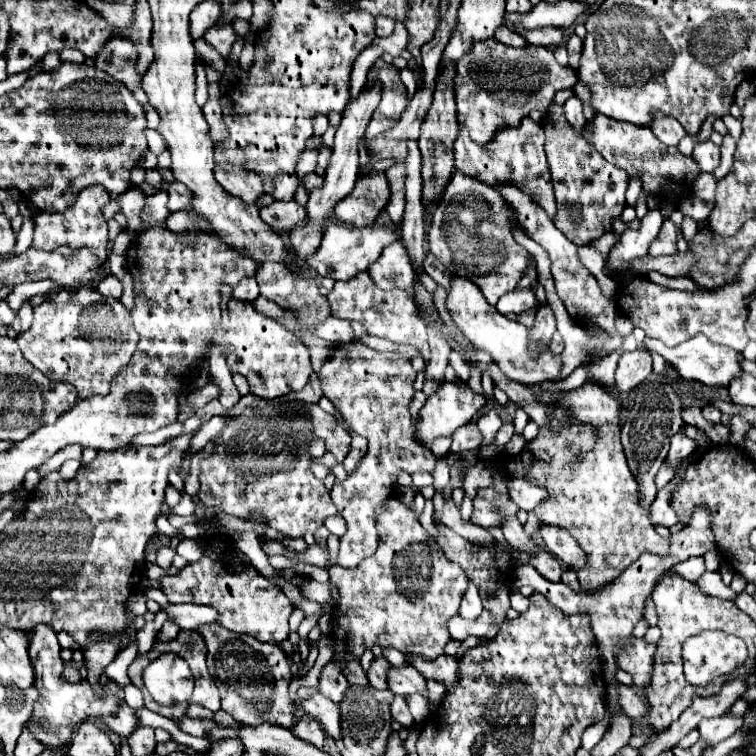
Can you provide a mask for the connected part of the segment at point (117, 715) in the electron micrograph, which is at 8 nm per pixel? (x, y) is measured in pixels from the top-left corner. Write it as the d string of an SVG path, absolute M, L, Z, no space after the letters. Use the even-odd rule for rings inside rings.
M37 625L31 641L35 641L35 646L29 646L29 656L33 671L35 671L33 687L39 691L39 699L37 699L39 703L37 703L37 709L33 711L35 723L63 725L63 727L69 727L69 731L73 731L73 727L83 721L101 719L117 735L121 735L121 737L131 735L131 731L137 727L139 719L137 719L135 711L119 695L105 695L105 693L97 695L85 679L81 679L79 683L69 683L61 677L61 671L63 671L63 659L59 655L61 647L57 641L57 633L49 625Z

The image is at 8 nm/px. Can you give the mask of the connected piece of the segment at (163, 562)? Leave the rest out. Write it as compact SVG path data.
M165 547L165 549L161 549L159 553L157 553L157 565L161 567L161 569L169 569L172 566L172 561L176 552L171 549L171 547Z

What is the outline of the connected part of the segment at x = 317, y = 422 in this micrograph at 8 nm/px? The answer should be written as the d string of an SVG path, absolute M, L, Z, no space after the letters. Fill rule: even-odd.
M297 403L297 405L313 413L313 433L327 443L329 467L343 463L351 447L351 435L335 421L335 417L325 413L319 405L309 405L309 403Z

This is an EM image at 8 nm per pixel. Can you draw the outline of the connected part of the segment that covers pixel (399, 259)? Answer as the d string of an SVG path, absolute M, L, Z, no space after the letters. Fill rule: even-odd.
M399 241L383 249L379 259L369 267L369 275L381 289L401 289L413 293L415 271L409 263L407 249Z

